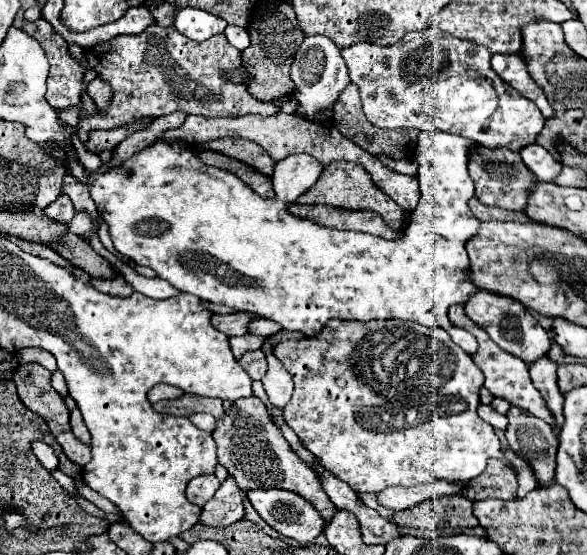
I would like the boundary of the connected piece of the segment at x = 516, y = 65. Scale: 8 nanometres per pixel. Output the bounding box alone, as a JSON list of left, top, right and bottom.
[492,53,554,119]

